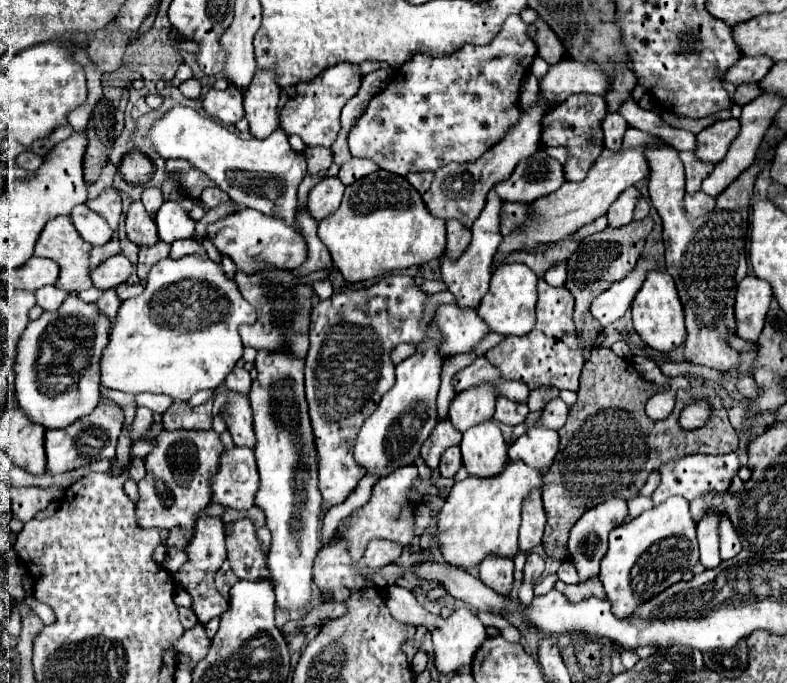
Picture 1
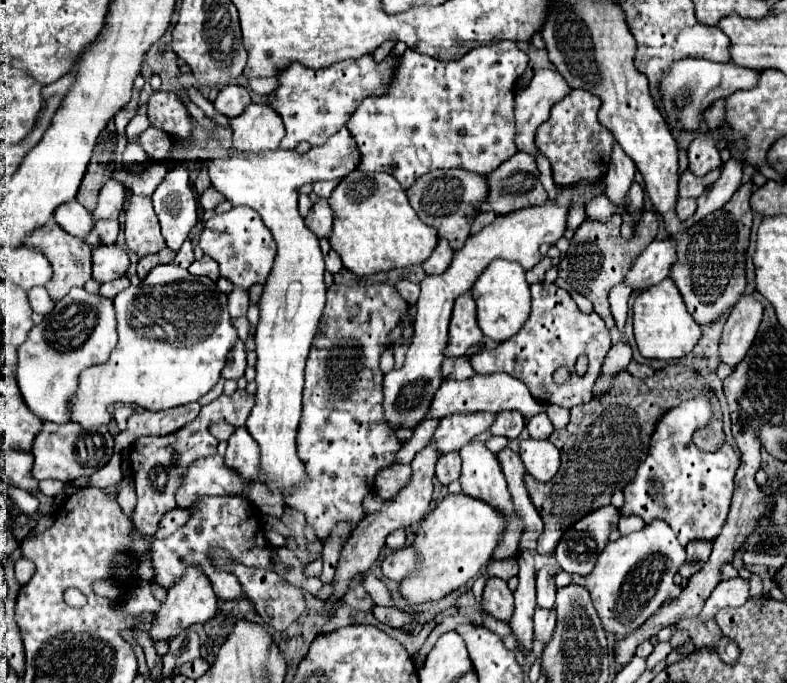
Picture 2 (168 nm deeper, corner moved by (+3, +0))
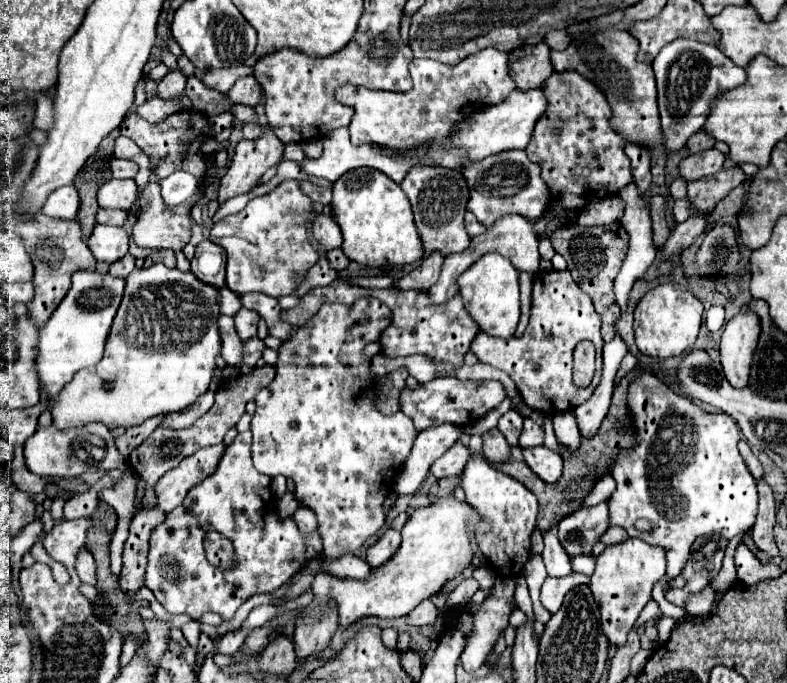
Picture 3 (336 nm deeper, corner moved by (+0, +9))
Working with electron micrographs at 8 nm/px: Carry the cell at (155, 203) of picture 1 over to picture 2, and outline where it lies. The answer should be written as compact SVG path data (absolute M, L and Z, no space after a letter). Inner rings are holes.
M151 164L143 172L131 172L131 170L119 170L115 172L115 180L121 182L125 188L129 188L133 194L139 196L151 196L153 190L161 184L161 180L167 174L165 164Z

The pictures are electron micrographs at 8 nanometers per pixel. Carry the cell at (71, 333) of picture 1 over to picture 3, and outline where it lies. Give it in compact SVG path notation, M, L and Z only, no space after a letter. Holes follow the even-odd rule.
M78 271L72 275L72 287L66 297L60 301L52 317L38 329L38 355L36 355L36 371L38 381L44 387L48 397L48 409L40 415L40 425L50 425L52 421L52 405L56 403L62 387L74 377L74 373L82 367L96 365L104 355L106 337L112 327L112 319L122 301L124 279Z

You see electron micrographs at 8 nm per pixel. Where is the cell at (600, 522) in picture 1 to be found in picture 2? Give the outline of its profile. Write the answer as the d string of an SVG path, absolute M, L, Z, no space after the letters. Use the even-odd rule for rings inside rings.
M603 506L593 514L587 514L575 522L559 540L555 548L555 558L565 572L589 574L593 570L601 550L609 542L611 530L619 522L619 512L615 506Z

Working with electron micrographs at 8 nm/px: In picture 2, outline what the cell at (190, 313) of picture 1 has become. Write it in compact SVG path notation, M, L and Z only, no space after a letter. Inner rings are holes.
M161 264L147 274L143 284L129 286L117 294L115 310L119 342L105 364L91 366L79 374L79 388L71 398L71 420L83 430L108 425L111 419L108 419L107 408L115 402L135 404L149 412L197 402L217 384L225 366L225 356L229 354L233 342L239 340L235 328L231 326L227 296L209 278L193 276L177 264Z

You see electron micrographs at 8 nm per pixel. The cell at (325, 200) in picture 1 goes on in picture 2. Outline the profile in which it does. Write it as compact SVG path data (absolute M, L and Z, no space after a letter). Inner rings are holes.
M321 198L317 204L313 204L309 216L305 218L305 224L317 238L329 240L331 224L333 224L333 212L329 210L327 198Z

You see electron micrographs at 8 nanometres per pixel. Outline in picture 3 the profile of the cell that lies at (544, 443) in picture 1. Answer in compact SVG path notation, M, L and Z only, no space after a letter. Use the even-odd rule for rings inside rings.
M544 445L524 449L524 461L546 483L556 483L562 475L562 457Z

